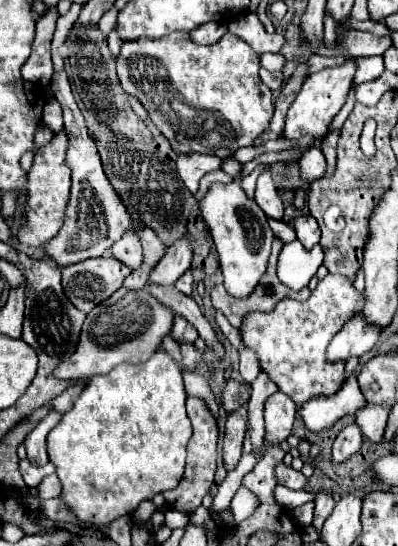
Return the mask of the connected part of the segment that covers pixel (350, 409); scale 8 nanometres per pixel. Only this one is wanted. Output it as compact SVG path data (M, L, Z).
M354 371L335 395L309 399L307 403L297 407L297 413L301 415L305 427L311 433L321 433L325 429L331 429L335 425L335 421L339 421L341 417L355 415L365 405L367 405L367 401L357 385Z

